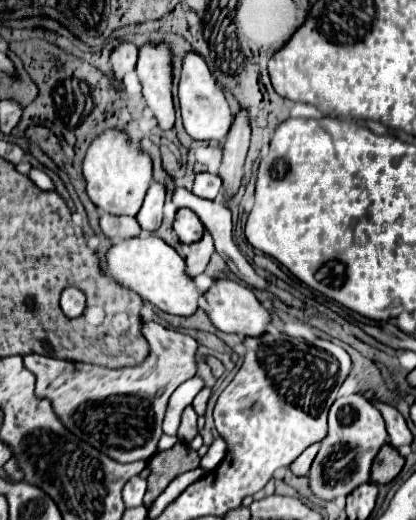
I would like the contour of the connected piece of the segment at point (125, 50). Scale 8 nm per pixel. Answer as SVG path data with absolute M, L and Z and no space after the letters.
M123 42L121 46L117 46L111 54L113 80L121 82L127 72L135 70L135 64L137 64L137 48L131 42Z

